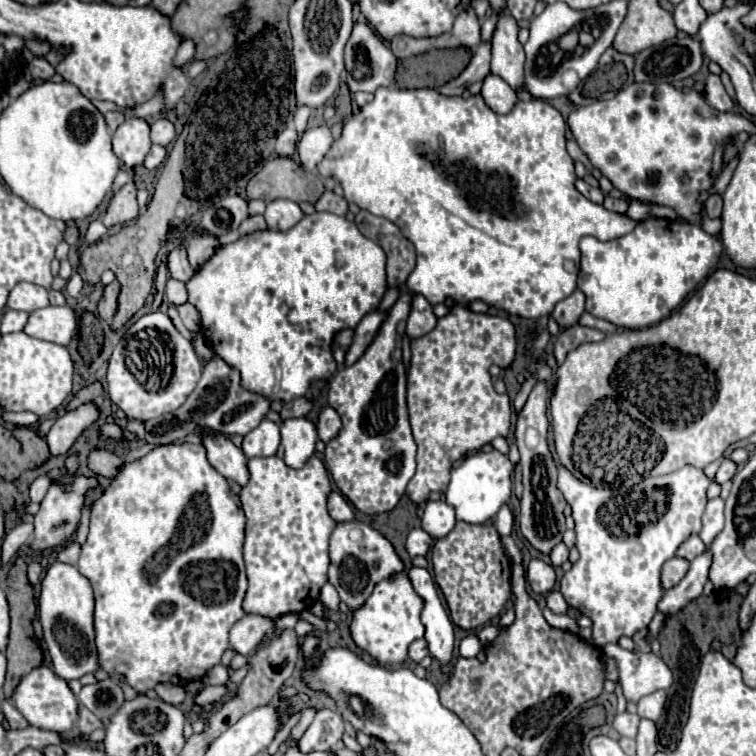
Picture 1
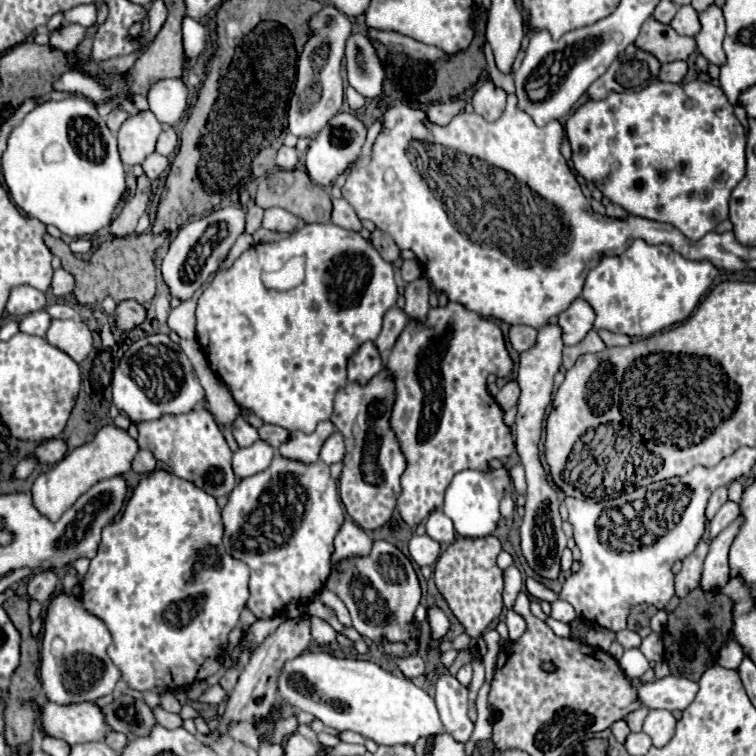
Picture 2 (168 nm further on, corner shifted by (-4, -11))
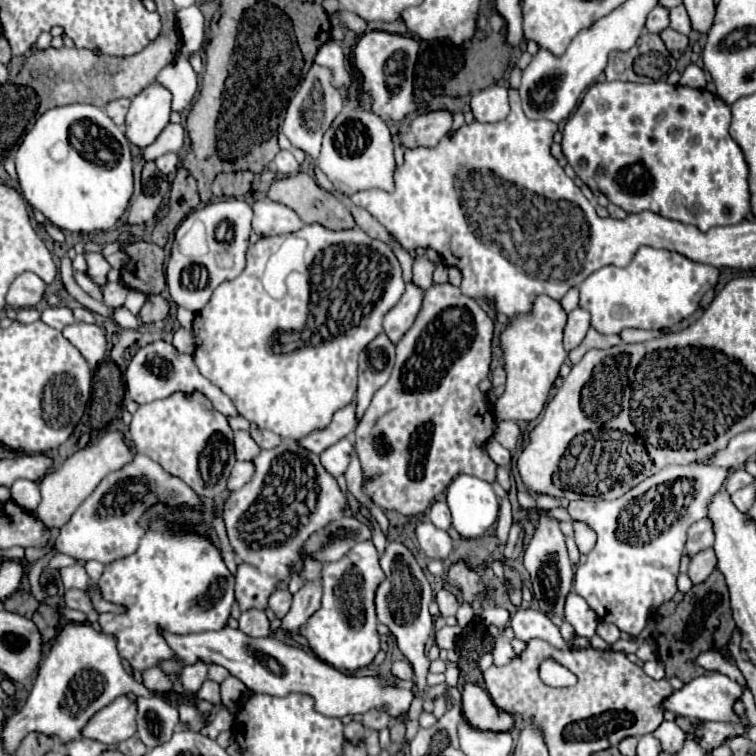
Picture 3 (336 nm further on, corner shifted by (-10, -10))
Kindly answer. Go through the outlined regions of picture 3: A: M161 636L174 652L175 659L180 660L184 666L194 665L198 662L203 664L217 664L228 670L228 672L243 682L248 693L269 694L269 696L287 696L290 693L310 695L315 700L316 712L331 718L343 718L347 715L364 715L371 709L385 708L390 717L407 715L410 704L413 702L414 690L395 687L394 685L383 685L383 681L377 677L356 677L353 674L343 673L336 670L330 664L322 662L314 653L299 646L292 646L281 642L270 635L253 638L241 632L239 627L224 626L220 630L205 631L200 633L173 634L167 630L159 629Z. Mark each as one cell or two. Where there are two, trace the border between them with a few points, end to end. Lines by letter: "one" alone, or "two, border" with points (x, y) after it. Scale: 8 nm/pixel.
A: one

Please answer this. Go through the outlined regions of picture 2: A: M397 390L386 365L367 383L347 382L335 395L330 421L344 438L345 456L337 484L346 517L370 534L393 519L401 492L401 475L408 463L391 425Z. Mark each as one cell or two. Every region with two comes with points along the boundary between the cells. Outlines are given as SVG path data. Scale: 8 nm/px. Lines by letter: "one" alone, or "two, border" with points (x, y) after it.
A: one

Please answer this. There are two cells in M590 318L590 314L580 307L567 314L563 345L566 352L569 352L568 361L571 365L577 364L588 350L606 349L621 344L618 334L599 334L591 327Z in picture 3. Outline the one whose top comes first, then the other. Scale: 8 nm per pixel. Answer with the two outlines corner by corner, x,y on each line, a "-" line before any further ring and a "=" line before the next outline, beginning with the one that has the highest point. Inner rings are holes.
577,307
567,314
567,324
563,331
563,345
566,352
575,350
586,337
590,324
590,314
=
590,327
581,344
576,347
575,350
570,351
568,361
571,365
577,364
578,361
582,359
582,356
588,352
588,350
606,349
610,348
611,346
617,346
618,344
621,344
620,335
599,334
595,328

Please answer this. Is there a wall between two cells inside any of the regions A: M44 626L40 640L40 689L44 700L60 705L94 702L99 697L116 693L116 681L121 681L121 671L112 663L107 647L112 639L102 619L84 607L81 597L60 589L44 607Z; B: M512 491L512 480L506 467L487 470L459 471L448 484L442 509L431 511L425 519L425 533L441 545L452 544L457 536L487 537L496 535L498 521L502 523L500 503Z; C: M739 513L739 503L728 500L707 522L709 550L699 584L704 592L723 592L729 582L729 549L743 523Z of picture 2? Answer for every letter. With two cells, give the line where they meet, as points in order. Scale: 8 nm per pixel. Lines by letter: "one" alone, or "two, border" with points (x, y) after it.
A: one
B: two, border (442, 509), (453, 523), (453, 528), (457, 535)
C: two, border (738, 517), (723, 529), (709, 542)

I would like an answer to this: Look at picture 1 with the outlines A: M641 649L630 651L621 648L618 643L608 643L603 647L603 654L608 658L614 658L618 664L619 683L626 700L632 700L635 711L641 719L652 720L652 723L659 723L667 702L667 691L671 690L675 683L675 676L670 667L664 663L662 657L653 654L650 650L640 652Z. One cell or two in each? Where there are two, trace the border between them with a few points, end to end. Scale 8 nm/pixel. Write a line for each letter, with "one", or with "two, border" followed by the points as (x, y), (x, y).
A: two, border (666, 691), (659, 689), (648, 693), (635, 705)

